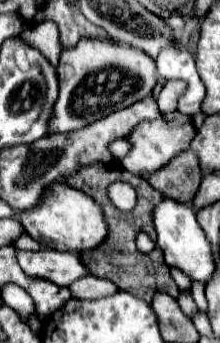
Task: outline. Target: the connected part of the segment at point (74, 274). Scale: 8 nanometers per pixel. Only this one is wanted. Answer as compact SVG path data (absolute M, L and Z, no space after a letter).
M55 249L17 251L17 261L27 275L49 279L61 287L69 287L77 279L89 275L79 255L71 251L55 251Z

